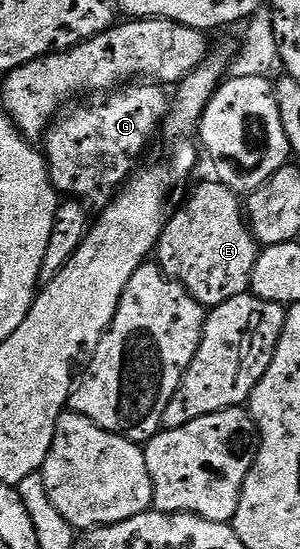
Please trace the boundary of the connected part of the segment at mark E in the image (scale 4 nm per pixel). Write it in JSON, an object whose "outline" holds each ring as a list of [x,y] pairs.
{"outline":[[[210,182],[201,184],[187,204],[168,218],[157,248],[157,262],[167,278],[180,283],[205,309],[248,294],[253,265],[261,250],[245,222],[240,196],[221,182]]]}

